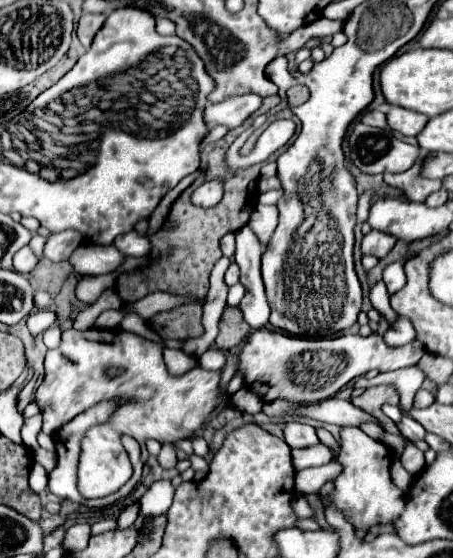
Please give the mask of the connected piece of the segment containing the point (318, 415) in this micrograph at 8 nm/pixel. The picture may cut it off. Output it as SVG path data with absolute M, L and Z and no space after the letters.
M327 399L327 401L319 401L315 405L309 407L297 407L291 409L287 415L291 417L305 417L305 419L317 419L323 423L335 423L335 425L361 425L361 423L377 423L381 425L373 415L365 413L363 409L357 409L351 401L343 401L343 399Z

